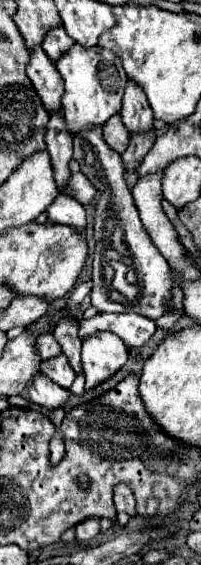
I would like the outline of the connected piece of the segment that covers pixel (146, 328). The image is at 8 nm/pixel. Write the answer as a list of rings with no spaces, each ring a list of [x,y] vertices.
[[[96,313],[90,319],[78,321],[78,337],[82,341],[100,331],[112,331],[126,343],[128,349],[140,349],[154,335],[156,323],[138,313]]]

